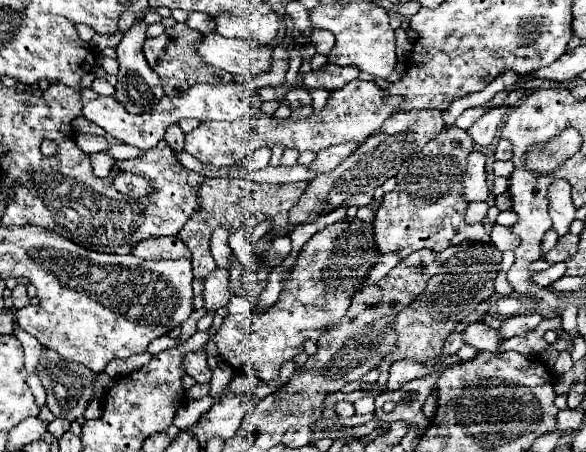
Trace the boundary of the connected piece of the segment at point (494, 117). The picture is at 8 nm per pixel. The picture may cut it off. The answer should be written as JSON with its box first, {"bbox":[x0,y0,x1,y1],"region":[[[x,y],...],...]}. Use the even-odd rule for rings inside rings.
{"bbox":[468,108,504,146],"region":[[[494,108],[494,110],[486,112],[482,118],[478,118],[468,128],[468,134],[472,136],[474,144],[478,144],[478,146],[490,146],[494,142],[494,138],[496,138],[496,130],[498,130],[498,124],[502,122],[502,116],[504,116],[504,110]]]}

